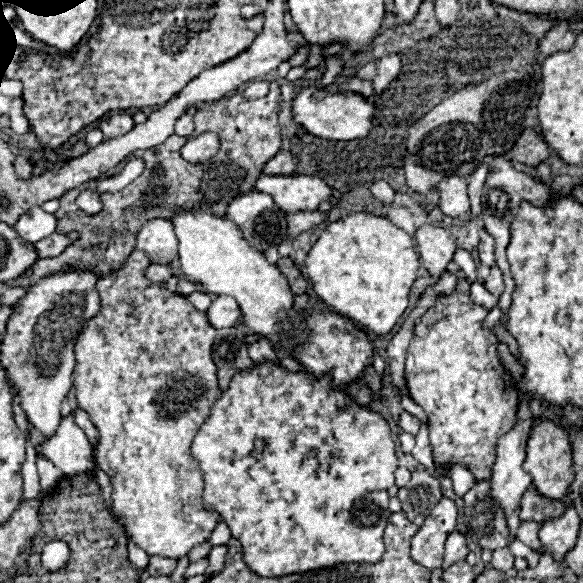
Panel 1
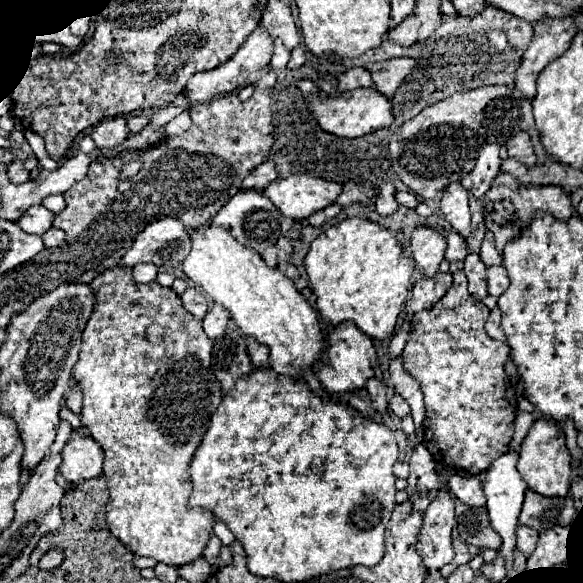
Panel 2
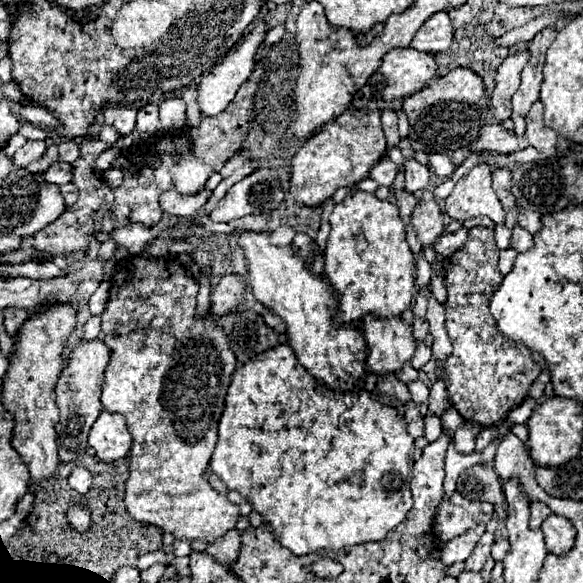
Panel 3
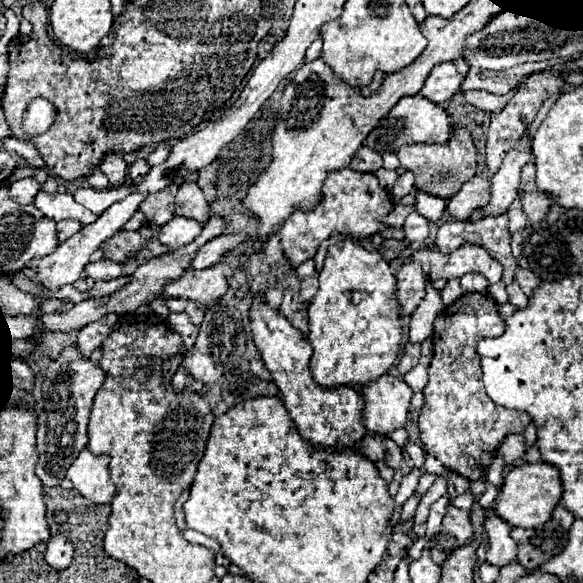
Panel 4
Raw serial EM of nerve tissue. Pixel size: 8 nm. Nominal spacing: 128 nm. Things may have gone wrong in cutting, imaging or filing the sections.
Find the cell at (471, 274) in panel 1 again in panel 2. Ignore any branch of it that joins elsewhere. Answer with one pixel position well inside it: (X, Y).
(456, 247)

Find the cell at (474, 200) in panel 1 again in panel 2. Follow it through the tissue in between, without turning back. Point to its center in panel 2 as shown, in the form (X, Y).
(486, 170)

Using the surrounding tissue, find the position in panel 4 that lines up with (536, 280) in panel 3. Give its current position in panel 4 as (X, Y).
(526, 339)

